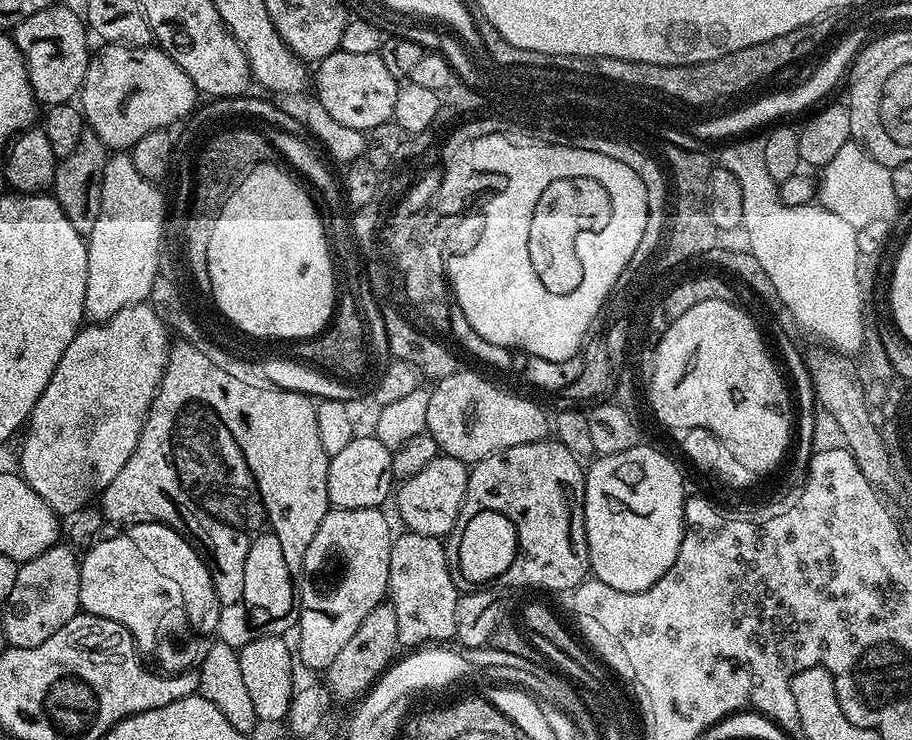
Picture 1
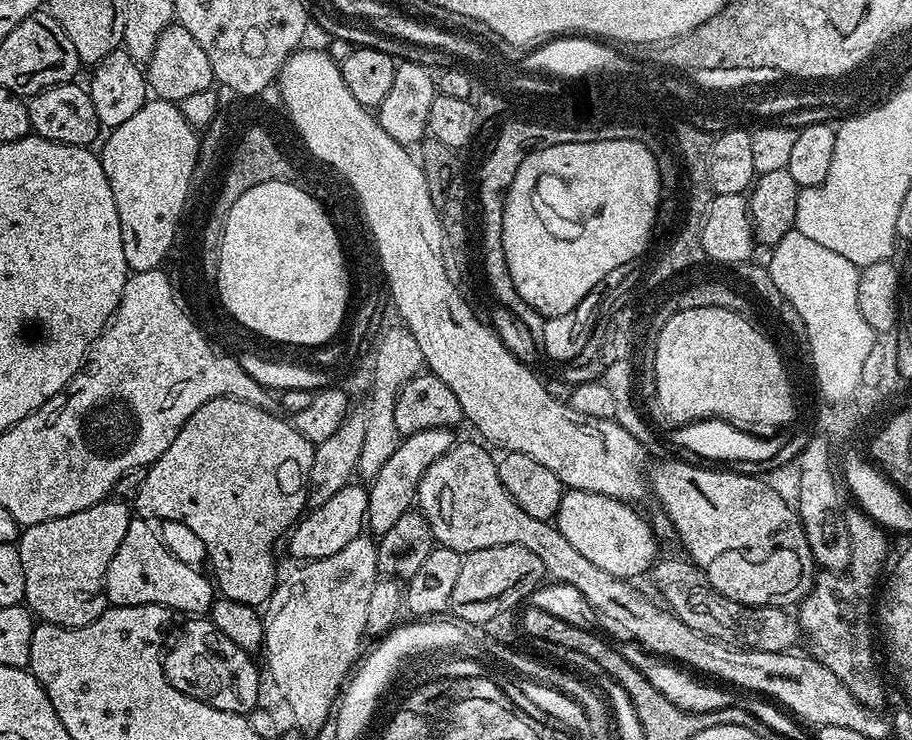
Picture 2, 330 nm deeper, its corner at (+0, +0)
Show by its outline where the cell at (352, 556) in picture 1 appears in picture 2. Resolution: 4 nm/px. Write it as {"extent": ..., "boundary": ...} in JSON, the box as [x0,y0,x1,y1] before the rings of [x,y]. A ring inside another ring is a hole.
{"extent":[366,428,454,537],"boundary":[[[435,428],[434,430],[422,430],[418,434],[410,434],[403,437],[399,446],[386,458],[382,467],[375,469],[372,484],[367,485],[368,490],[368,515],[366,528],[369,533],[382,537],[397,522],[402,514],[413,511],[416,504],[416,491],[420,485],[422,474],[435,460],[446,450],[450,450],[454,443],[453,429]]]}

